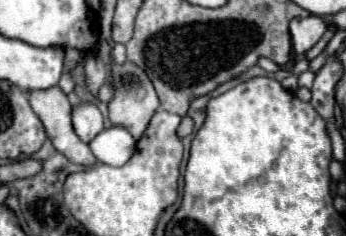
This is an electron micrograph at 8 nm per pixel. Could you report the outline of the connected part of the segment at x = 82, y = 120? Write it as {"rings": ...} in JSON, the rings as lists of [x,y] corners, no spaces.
{"rings":[[[81,103],[79,107],[75,107],[73,109],[73,127],[83,143],[91,143],[95,139],[95,135],[105,129],[99,107],[93,103]]]}

